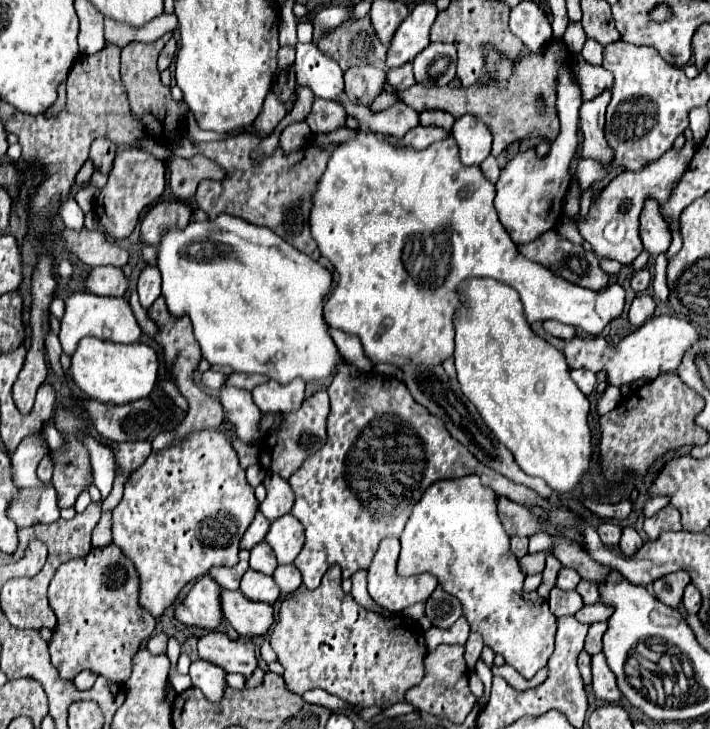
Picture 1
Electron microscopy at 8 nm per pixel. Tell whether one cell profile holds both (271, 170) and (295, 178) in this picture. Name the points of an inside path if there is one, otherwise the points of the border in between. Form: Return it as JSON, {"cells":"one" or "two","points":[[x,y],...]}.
{"cells":"one","points":[[283,174]]}

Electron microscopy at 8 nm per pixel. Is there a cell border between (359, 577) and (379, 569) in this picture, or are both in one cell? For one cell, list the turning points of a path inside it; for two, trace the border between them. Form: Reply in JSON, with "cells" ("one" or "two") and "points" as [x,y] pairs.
{"cells":"two","points":[[367,569],[367,588],[370,592],[371,598],[378,605],[380,605],[380,607],[382,607],[390,614],[402,612]]}

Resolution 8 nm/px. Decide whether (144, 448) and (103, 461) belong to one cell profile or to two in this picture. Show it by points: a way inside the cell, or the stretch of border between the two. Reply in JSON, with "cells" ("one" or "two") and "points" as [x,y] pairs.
{"cells":"two","points":[[106,499],[113,489],[116,468],[114,452],[110,446]]}

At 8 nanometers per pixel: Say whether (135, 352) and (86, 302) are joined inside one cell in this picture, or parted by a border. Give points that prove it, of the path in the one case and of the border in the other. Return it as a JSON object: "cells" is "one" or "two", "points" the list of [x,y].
{"cells":"two","points":[[71,356],[76,351],[76,347],[82,337],[92,336],[104,341],[123,344],[139,342]]}

